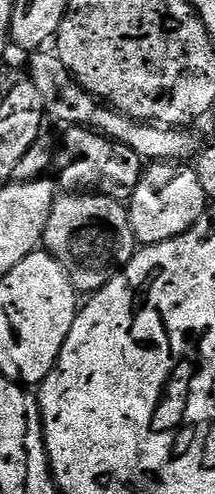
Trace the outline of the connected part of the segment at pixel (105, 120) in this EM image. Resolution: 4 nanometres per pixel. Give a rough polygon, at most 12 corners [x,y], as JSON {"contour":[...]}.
{"contour":[[37,51],[28,80],[50,118],[92,129],[146,162],[185,163],[199,141],[185,127],[142,123],[99,103]]}

